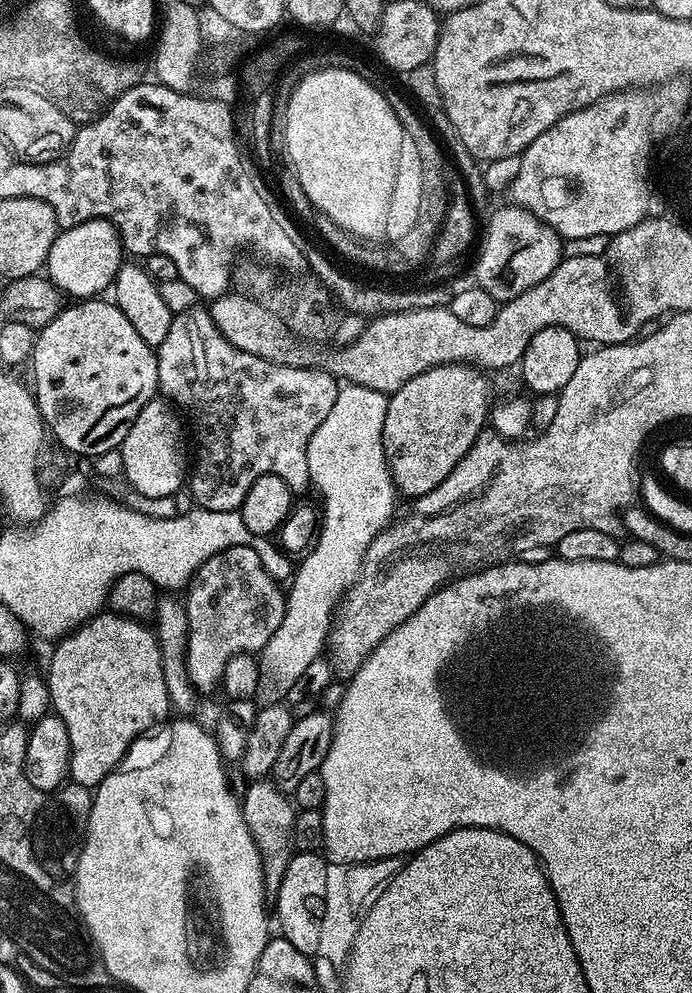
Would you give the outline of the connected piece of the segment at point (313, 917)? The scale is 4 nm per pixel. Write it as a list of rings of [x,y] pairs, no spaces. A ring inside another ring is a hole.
[[[297,851],[282,874],[282,882],[274,893],[274,920],[280,923],[279,935],[302,950],[310,958],[319,953],[318,938],[322,938],[320,919],[324,916],[324,899],[326,898],[326,870],[329,861],[319,851]]]

